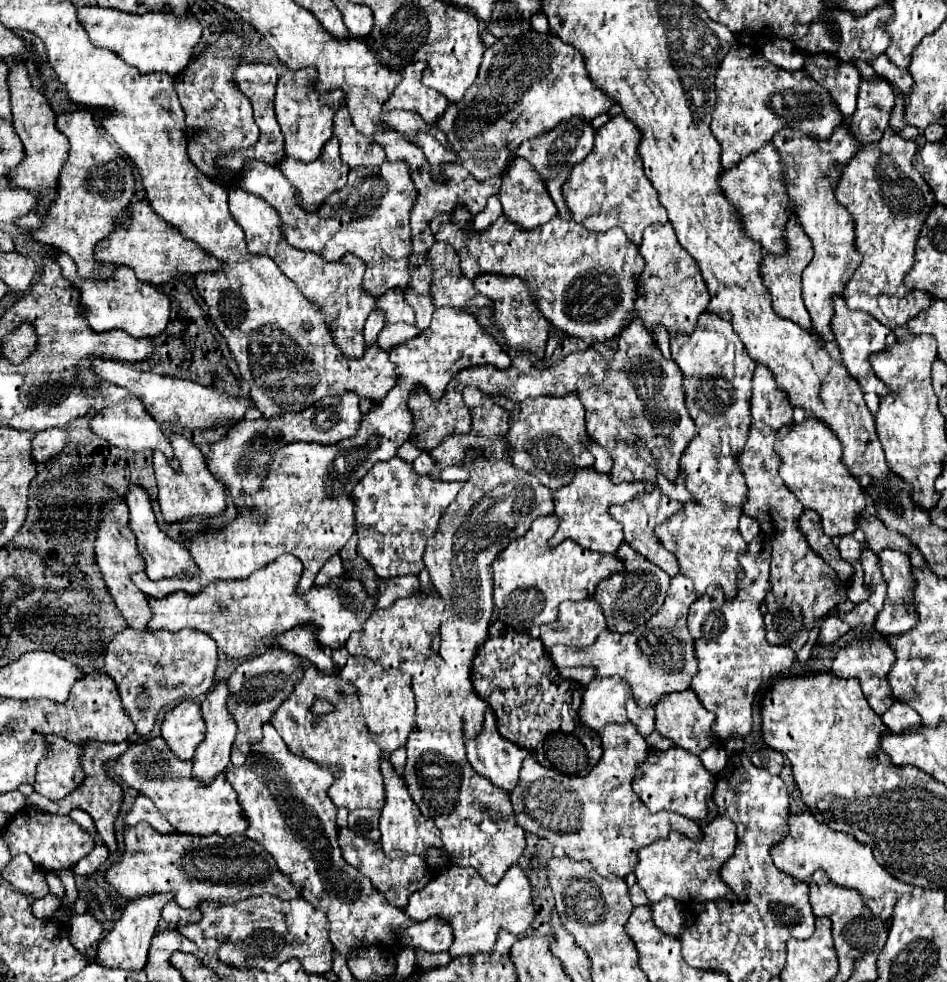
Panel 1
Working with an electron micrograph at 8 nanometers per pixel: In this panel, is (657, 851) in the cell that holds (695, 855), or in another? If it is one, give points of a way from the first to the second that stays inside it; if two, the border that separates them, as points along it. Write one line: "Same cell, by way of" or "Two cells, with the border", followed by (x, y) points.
Same cell, by way of (675, 871), (657, 860)

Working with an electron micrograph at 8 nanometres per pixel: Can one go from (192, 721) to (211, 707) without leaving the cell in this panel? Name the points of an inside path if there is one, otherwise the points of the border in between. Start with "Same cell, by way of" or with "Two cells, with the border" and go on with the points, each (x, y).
Two cells, with the border (191, 760), (194, 757), (196, 746), (199, 746), (200, 742), (205, 738), (205, 722), (201, 713), (201, 705)

